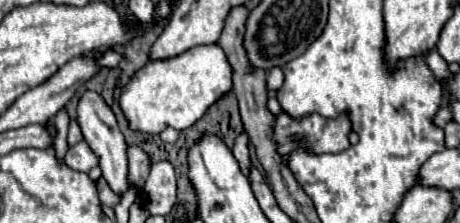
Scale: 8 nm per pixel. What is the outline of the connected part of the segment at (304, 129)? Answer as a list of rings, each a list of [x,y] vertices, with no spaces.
[[[287,113],[277,115],[275,119],[275,127],[273,127],[273,141],[277,145],[277,153],[281,155],[281,161],[287,165],[287,159],[291,155],[291,151],[295,149],[305,149],[313,155],[319,153],[341,153],[345,149],[349,149],[349,133],[351,133],[351,121],[349,117],[343,113],[335,119],[325,119],[319,113],[311,113],[305,117],[291,117]]]

